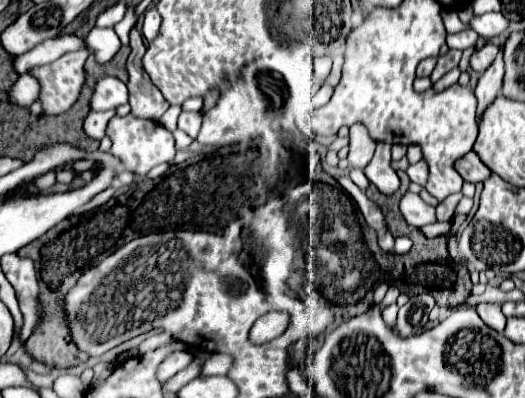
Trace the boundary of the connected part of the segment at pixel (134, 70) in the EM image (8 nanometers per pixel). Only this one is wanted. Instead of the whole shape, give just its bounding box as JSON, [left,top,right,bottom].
[126,26,168,120]

